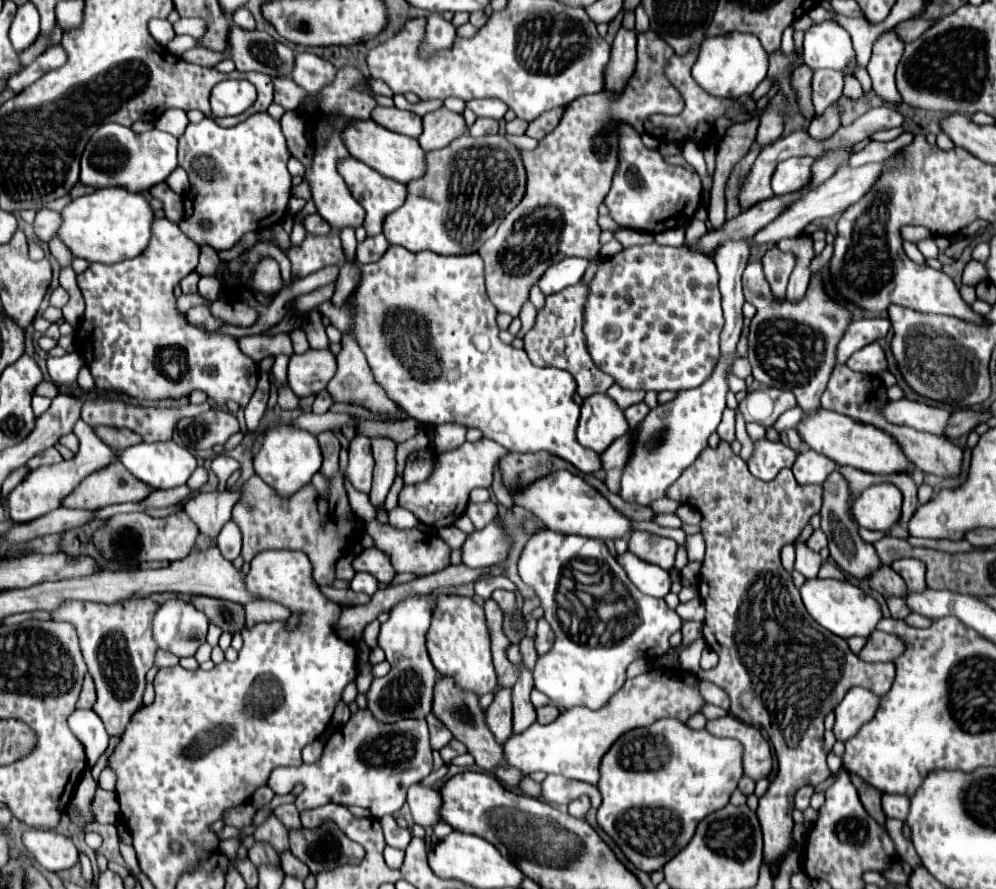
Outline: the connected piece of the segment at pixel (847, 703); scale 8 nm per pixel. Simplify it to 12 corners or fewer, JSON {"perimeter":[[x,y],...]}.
{"perimeter":[[850,688],[834,710],[836,738],[852,738],[880,696]]}

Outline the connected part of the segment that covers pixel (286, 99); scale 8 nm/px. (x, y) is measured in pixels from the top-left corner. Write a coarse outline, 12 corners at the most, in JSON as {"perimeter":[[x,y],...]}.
{"perimeter":[[290,78],[274,80],[274,102],[286,112],[306,96]]}

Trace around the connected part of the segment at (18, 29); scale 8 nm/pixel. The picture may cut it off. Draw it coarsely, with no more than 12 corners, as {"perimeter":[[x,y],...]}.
{"perimeter":[[32,2],[18,8],[10,42],[20,54],[40,34],[40,14]]}

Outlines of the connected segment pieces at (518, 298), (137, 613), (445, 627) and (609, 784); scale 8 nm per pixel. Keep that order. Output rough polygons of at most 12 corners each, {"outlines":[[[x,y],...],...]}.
{"outlines":[[[638,34],[622,92],[576,98],[522,152],[522,202],[478,254],[516,318],[562,258],[598,258],[616,128],[684,100],[674,50]],[[150,598],[70,600],[98,692],[94,712],[122,736],[154,666]],[[438,596],[428,654],[476,696],[500,690],[484,608]],[[666,718],[600,762],[598,826],[644,872],[728,804],[742,744]]]}

